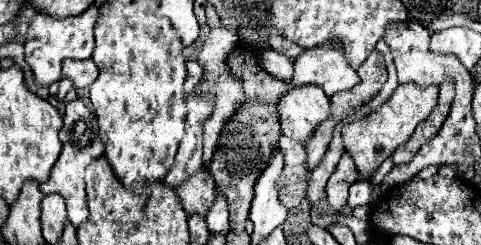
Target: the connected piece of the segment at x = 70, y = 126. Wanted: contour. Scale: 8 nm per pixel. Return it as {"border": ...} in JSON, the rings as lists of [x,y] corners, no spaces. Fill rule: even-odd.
{"border":[[[74,99],[70,103],[66,103],[66,113],[64,113],[64,127],[60,131],[60,141],[62,141],[62,153],[56,161],[56,165],[50,171],[50,179],[46,183],[40,185],[40,191],[44,195],[50,193],[58,193],[66,199],[66,209],[68,209],[68,219],[70,223],[78,229],[84,221],[88,221],[88,207],[86,207],[86,189],[84,189],[84,169],[96,159],[104,155],[104,143],[94,137],[96,133],[76,133],[76,127],[84,123],[86,127],[94,127],[96,125],[96,117],[94,113],[80,101]]]}

